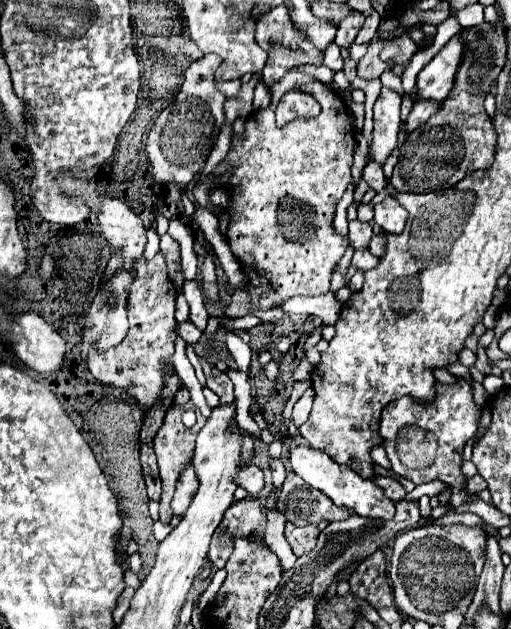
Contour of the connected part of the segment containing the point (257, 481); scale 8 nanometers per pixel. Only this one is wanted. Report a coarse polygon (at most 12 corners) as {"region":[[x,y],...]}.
{"region":[[243,466],[235,484],[251,496],[265,488],[259,466]]}

